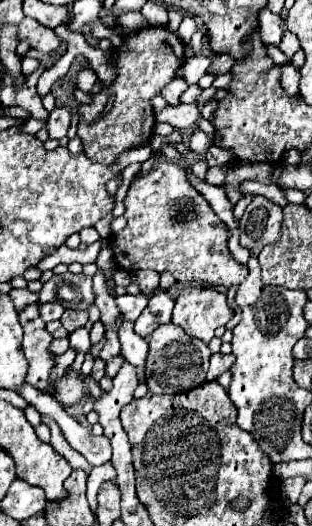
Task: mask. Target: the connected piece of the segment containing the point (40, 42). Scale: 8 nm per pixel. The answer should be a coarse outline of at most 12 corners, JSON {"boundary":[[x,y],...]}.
{"boundary":[[26,17],[18,25],[20,41],[52,53],[60,39],[52,29]]}

